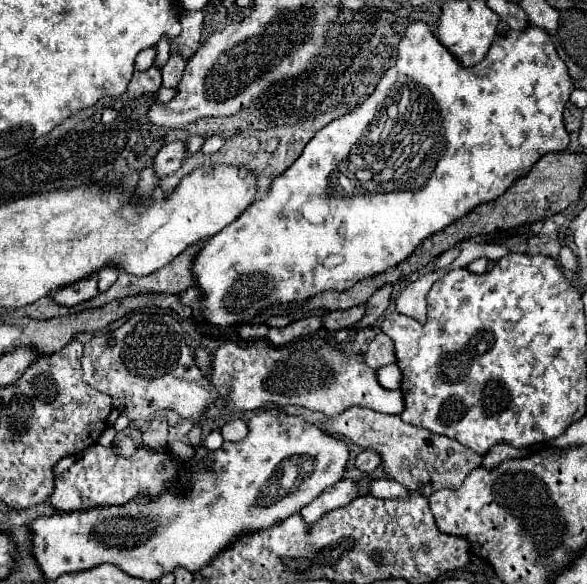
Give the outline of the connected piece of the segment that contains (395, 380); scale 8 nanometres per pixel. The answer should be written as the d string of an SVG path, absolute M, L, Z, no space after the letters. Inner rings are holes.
M392 364L392 366L384 366L382 370L376 370L376 374L378 374L380 384L382 384L386 390L398 390L402 374L400 374L400 370L398 370L396 364Z

